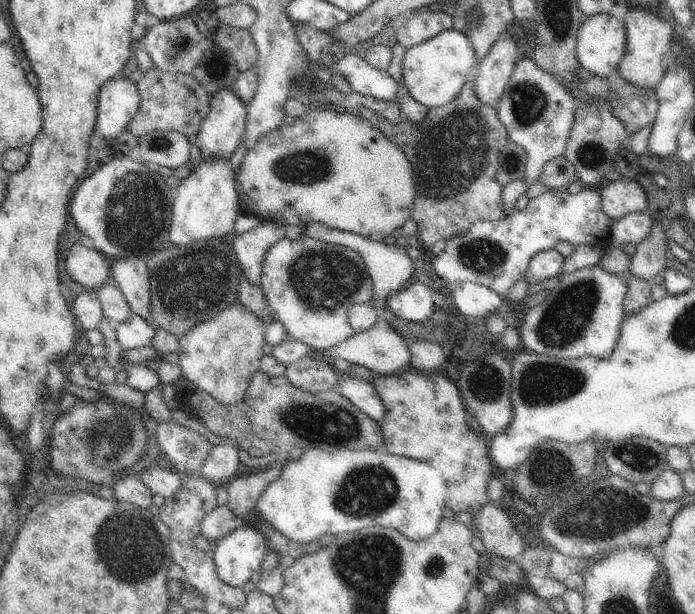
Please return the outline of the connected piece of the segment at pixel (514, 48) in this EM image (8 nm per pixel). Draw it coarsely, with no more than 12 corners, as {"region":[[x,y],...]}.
{"region":[[516,38],[496,39],[475,69],[475,91],[498,103],[518,61]]}

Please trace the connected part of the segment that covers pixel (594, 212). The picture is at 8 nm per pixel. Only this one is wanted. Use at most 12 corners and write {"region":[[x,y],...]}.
{"region":[[549,190],[474,223],[431,266],[504,297],[532,255],[603,244],[601,191]]}

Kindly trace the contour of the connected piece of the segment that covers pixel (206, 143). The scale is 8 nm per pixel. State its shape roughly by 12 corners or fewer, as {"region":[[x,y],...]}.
{"region":[[234,87],[211,97],[197,134],[204,161],[230,160],[247,106]]}

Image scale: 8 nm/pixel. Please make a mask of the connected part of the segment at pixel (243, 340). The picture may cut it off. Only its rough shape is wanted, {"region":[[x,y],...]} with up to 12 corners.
{"region":[[242,303],[180,337],[182,375],[222,404],[259,370],[268,327]]}

